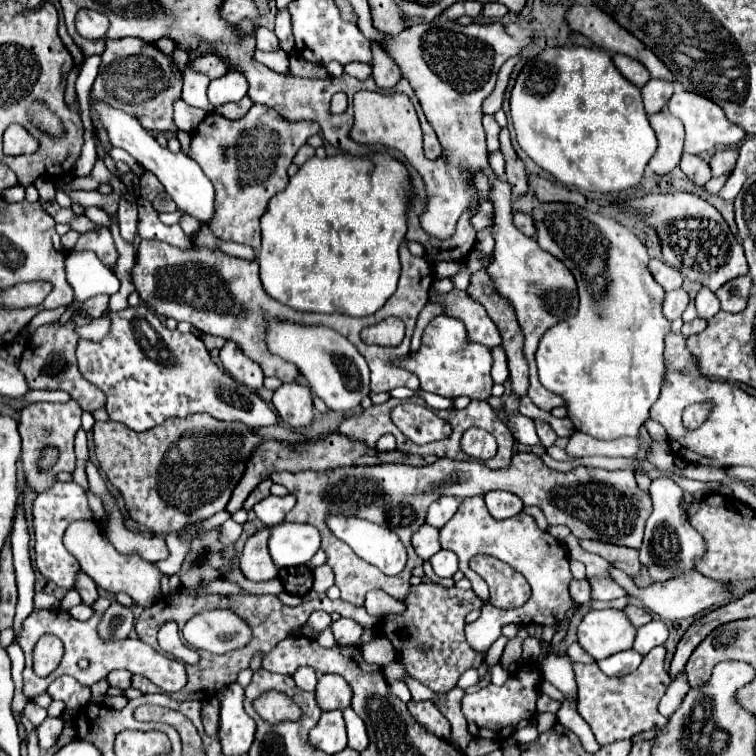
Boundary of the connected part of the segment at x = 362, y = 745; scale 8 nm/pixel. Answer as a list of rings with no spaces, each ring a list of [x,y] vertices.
[[[346,708],[344,720],[346,720],[346,730],[348,730],[348,746],[358,752],[366,750],[368,734],[366,734],[366,726],[364,726],[362,718],[352,708]]]

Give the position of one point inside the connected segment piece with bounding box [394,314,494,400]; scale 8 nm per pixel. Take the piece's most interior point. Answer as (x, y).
(447, 365)

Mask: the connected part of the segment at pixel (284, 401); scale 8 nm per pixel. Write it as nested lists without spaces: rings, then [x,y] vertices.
[[[298,382],[282,384],[272,398],[272,404],[278,416],[292,428],[302,428],[312,422],[314,404],[312,404],[312,390]]]

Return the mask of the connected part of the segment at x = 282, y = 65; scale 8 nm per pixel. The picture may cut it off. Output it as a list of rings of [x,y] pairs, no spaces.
[[[256,50],[254,52],[254,60],[262,62],[264,66],[272,68],[274,72],[290,74],[288,72],[288,56],[286,56],[284,50],[274,50],[274,52],[260,52],[260,50]]]

